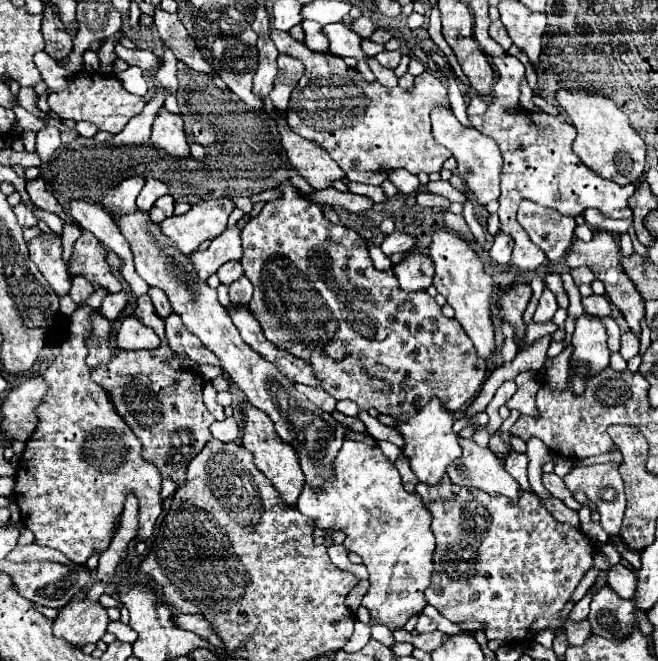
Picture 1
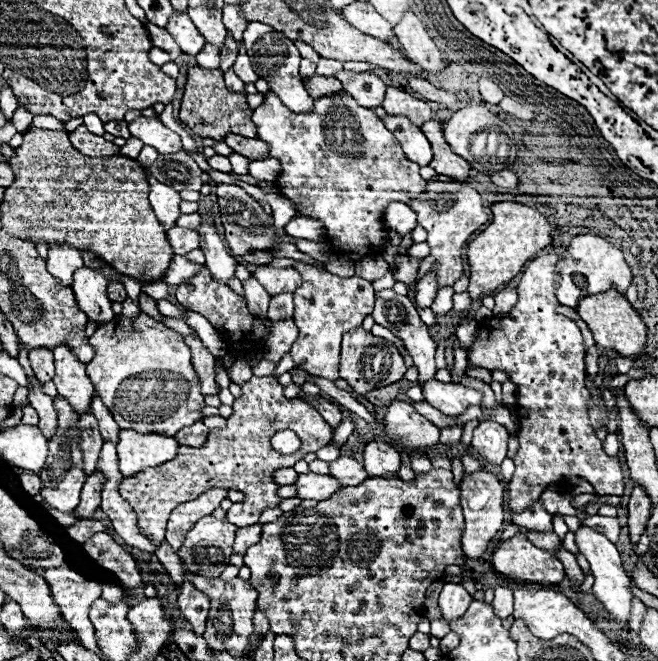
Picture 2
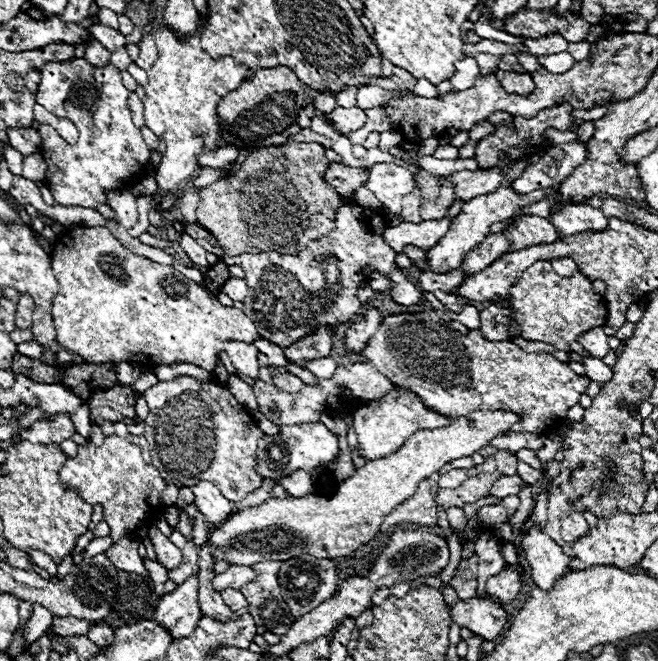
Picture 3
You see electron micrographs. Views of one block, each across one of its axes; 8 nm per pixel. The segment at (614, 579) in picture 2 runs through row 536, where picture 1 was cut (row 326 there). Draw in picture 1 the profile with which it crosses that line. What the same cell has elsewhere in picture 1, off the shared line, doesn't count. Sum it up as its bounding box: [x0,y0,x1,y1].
[572,316,610,374]

